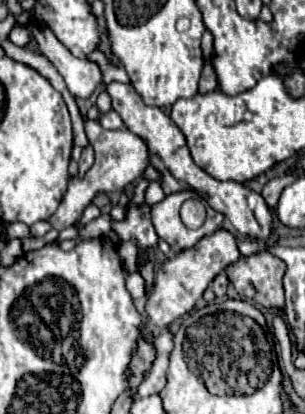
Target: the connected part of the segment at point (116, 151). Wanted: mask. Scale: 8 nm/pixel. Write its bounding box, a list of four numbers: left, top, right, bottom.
[48,120,150,232]

